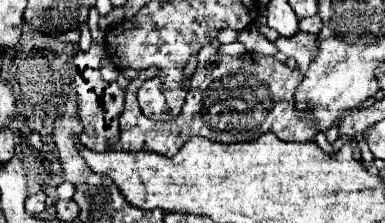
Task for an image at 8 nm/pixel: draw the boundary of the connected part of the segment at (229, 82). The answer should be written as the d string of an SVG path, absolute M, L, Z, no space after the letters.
M205 48L199 54L199 64L195 74L191 76L191 86L181 116L169 122L155 122L143 116L137 104L137 88L141 86L141 76L135 78L127 86L125 110L121 116L121 138L115 148L125 152L151 150L157 154L175 156L175 152L193 136L225 144L251 142L265 132L273 132L277 134L277 138L287 142L309 142L315 136L315 128L307 128L307 124L299 120L299 112L295 112L293 94L303 80L303 74L299 70L291 70L287 68L287 64L271 56L255 54L255 58L267 58L267 76L263 76L265 72L259 68L257 60L251 54L239 58L215 58L215 54L217 48Z

